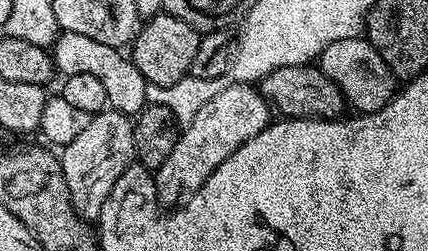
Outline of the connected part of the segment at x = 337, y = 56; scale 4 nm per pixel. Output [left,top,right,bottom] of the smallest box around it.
[317,36,397,114]

